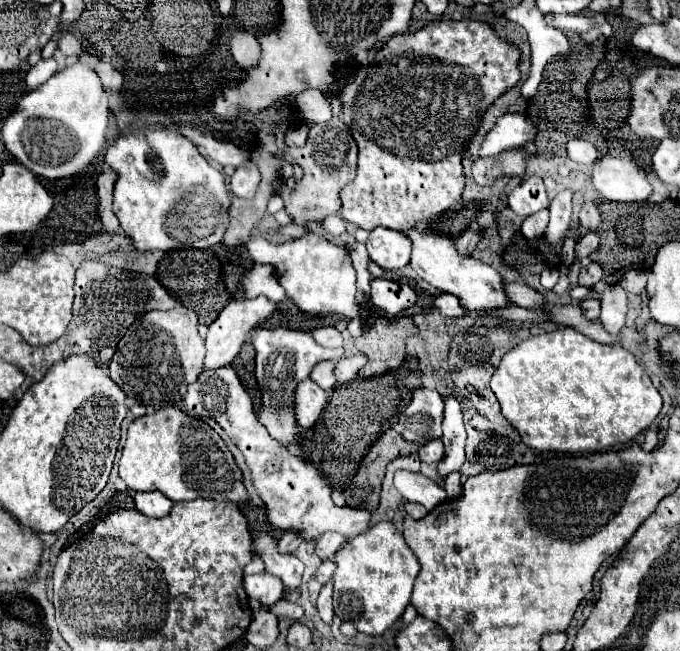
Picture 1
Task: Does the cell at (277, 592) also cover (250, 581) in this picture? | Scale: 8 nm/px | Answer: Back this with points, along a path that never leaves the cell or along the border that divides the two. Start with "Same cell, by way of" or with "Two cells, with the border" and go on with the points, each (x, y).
Same cell, by way of (253, 579)

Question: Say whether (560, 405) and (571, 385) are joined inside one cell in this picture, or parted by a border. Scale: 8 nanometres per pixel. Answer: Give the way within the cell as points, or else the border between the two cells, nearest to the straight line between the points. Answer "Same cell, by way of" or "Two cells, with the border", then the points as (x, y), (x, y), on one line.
Same cell, by way of (563, 390)

